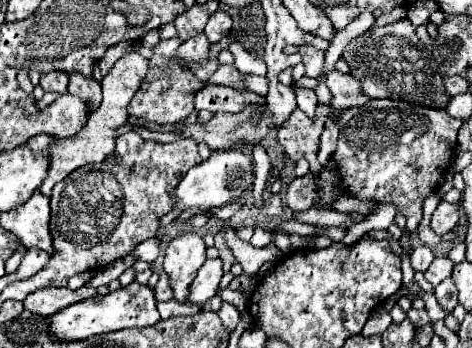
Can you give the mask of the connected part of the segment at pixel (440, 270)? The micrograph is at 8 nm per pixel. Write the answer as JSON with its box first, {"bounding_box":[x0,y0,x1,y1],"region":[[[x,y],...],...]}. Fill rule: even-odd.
{"bounding_box":[425,257,453,287],"region":[[[435,257],[433,263],[429,265],[429,269],[425,271],[425,279],[437,287],[443,279],[447,279],[451,275],[451,267],[453,267],[453,261],[449,261],[447,257]]]}

